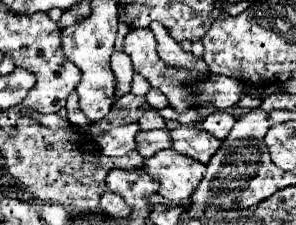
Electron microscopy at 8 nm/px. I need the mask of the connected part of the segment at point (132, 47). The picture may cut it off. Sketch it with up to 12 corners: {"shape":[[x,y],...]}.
{"shape":[[131,28],[123,52],[179,114],[235,106],[243,84],[167,66],[149,28]]}

